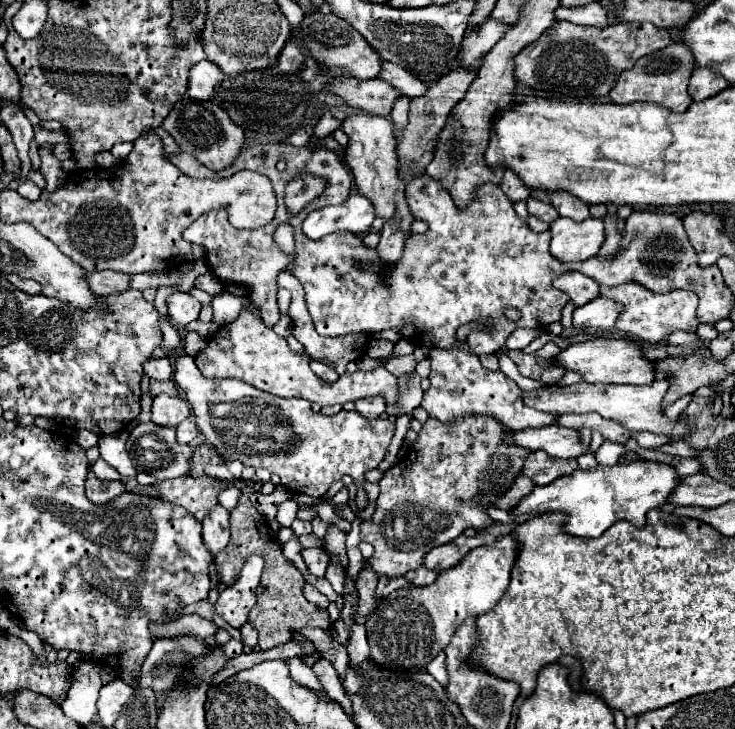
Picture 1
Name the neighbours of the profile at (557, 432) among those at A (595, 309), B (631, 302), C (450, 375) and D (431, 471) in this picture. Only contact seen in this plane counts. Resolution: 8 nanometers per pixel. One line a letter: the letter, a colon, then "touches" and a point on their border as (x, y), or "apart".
A: apart
B: apart
C: touches (532, 428)
D: touches (516, 444)

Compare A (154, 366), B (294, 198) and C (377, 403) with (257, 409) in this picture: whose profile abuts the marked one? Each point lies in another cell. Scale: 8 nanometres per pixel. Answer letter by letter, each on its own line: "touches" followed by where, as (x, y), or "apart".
A: touches (171, 368)
B: apart
C: touches (364, 416)

